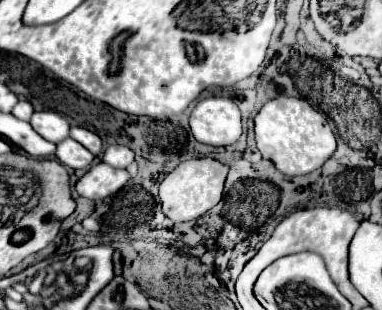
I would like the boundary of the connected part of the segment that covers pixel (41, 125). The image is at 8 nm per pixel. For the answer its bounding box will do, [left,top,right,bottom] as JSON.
[30,111,68,143]

